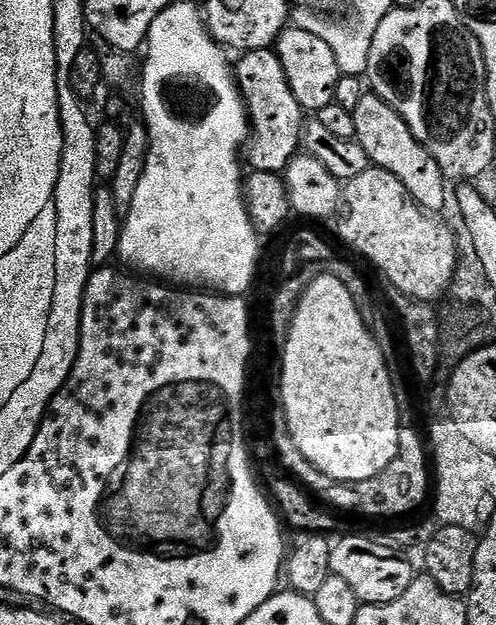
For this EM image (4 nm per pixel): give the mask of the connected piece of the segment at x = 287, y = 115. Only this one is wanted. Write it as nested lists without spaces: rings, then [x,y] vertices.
[[[274,49],[245,52],[242,57],[235,66],[235,79],[249,112],[250,137],[243,152],[246,163],[252,171],[282,173],[300,149],[305,111],[291,92]]]

